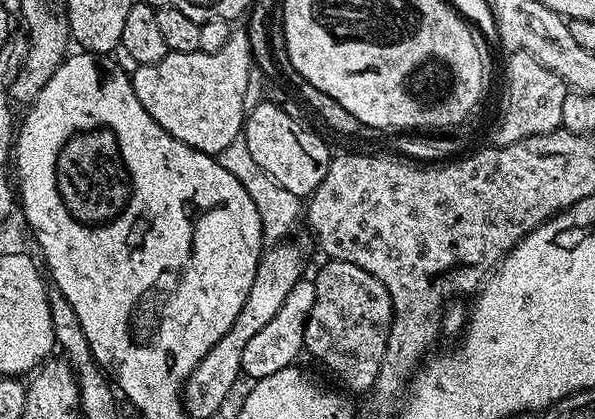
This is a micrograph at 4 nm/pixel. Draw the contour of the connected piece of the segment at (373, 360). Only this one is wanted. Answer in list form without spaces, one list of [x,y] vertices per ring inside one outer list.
[[[338,259],[325,261],[313,284],[315,305],[311,305],[311,317],[307,317],[304,350],[310,351],[347,390],[368,392],[377,380],[393,324],[387,289],[367,269]]]

